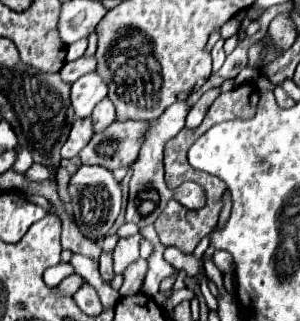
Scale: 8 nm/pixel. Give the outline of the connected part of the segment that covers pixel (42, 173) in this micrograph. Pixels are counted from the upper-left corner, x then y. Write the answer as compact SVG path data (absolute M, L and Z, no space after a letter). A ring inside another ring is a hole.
M34 163L34 165L26 171L26 175L28 175L28 179L32 179L32 181L46 181L52 173L50 173L48 167L44 167L44 165L40 165L40 163Z

